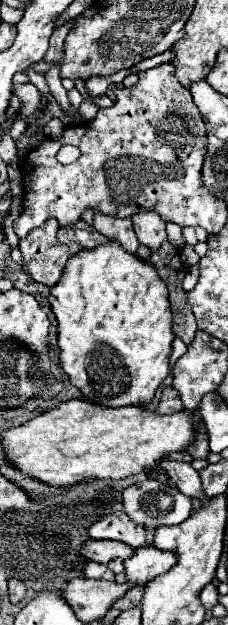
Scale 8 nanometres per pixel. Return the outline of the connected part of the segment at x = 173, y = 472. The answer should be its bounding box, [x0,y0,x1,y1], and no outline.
[161,460,209,504]

